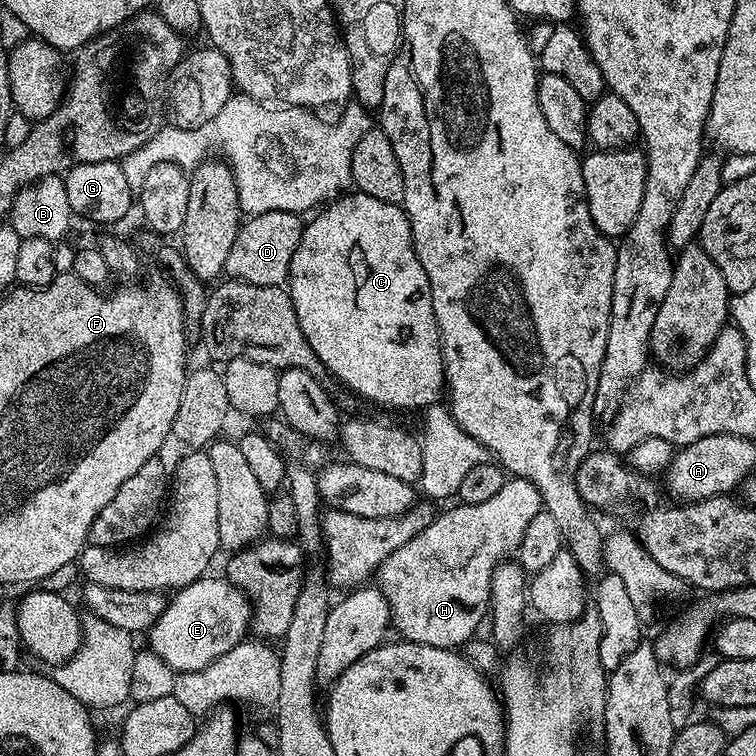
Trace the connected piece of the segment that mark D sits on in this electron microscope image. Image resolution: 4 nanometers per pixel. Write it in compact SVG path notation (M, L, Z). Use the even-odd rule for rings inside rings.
M270 210L270 214L249 216L241 223L238 238L230 246L224 272L233 280L241 280L254 286L280 286L288 279L294 250L304 233L305 221L295 212Z

